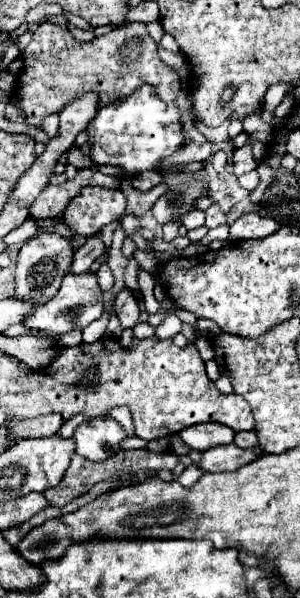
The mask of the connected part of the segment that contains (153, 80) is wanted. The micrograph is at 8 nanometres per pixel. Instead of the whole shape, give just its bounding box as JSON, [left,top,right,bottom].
[17,22,181,128]

